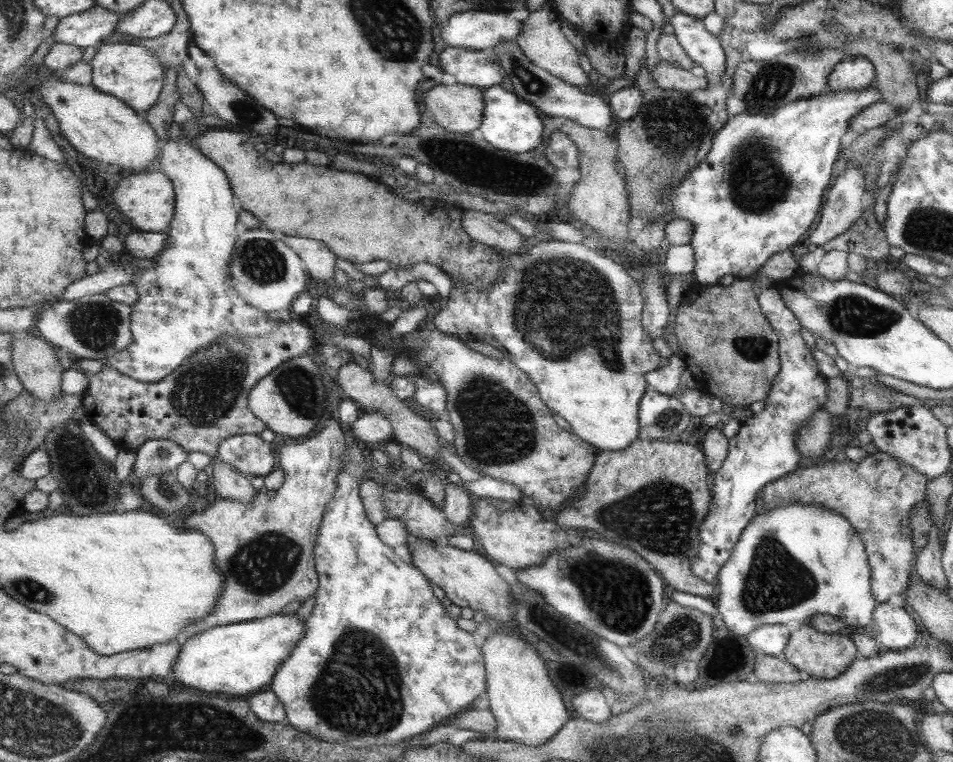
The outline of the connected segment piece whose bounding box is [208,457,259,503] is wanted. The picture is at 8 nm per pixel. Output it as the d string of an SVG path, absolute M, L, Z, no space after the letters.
M219 457L212 458L208 471L214 480L217 498L250 503L259 496L259 490L251 486L250 476L243 474L237 467Z

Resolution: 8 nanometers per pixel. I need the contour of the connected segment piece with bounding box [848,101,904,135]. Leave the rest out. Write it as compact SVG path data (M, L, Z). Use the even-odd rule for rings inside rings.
M875 101L873 104L860 110L856 116L853 116L848 122L848 129L853 134L863 134L869 128L883 127L887 121L903 118L904 112L898 112L890 104L883 101Z

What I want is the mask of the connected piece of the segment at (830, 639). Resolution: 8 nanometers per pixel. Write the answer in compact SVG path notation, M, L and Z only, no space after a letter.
M803 623L791 633L782 658L798 671L806 672L810 677L831 679L843 674L847 664L852 664L855 660L853 643L847 640L847 637L839 636L839 632L827 634Z

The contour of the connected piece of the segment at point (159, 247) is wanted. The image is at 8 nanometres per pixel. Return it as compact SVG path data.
M139 230L128 234L124 241L124 257L153 260L167 246L168 232L145 232Z

